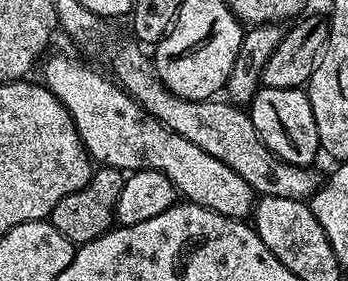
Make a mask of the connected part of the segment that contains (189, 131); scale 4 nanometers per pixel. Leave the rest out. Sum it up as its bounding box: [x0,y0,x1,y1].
[111,43,321,200]

